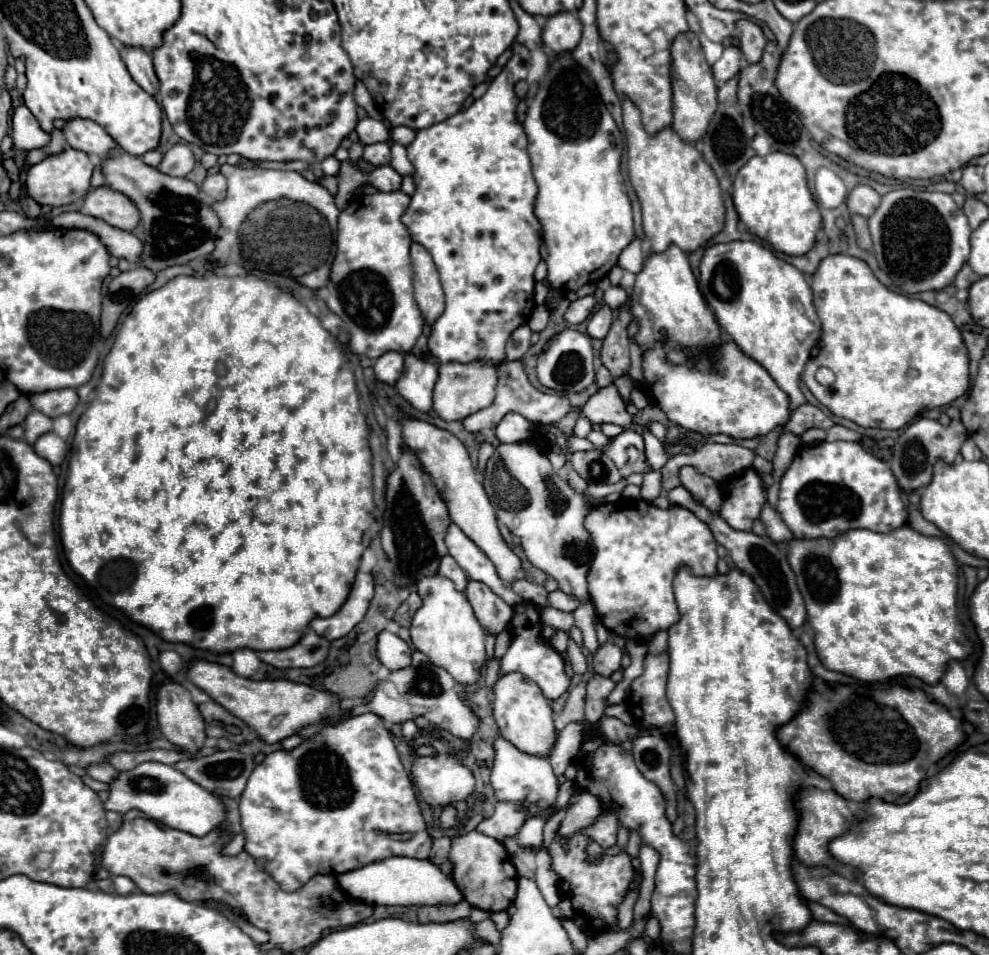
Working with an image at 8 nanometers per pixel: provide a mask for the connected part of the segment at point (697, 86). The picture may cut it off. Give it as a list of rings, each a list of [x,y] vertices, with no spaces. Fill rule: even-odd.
[[[688,30],[674,38],[672,42],[672,90],[674,90],[674,122],[672,128],[684,138],[686,142],[696,142],[706,134],[706,128],[716,112],[718,106],[718,86],[712,74],[712,68],[708,66],[698,36]]]

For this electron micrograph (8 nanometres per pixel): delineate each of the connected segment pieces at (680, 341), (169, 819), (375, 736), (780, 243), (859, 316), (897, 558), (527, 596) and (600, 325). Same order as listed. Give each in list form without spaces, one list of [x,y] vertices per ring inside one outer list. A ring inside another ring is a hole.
[[[670,244],[664,252],[652,252],[644,260],[642,270],[636,274],[630,308],[634,318],[640,322],[634,342],[644,348],[652,346],[656,340],[668,338],[670,362],[690,364],[680,346],[688,346],[692,352],[700,352],[704,346],[708,346],[708,342],[716,342],[716,338],[720,338],[716,318],[698,290],[698,282],[688,264],[688,256],[676,244]],[[662,330],[666,330],[666,334],[662,334]]]
[[[142,762],[132,770],[118,772],[118,776],[110,782],[106,810],[124,814],[132,808],[138,808],[148,818],[164,826],[194,836],[204,836],[224,822],[224,804],[212,792],[204,790],[190,778],[184,778],[184,774],[180,774],[174,766],[160,764],[160,762]]]
[[[360,714],[356,718],[326,724],[318,734],[294,750],[276,750],[258,764],[240,796],[242,830],[246,832],[248,854],[252,854],[264,870],[268,870],[284,890],[298,890],[312,874],[340,876],[366,864],[390,858],[412,856],[428,858],[432,840],[426,832],[426,822],[416,802],[416,794],[408,772],[404,770],[392,734],[376,714]],[[382,832],[416,832],[412,840],[390,840]]]
[[[786,152],[750,158],[734,178],[734,206],[746,228],[758,238],[770,242],[778,252],[790,256],[806,254],[821,229],[820,210],[808,190],[802,162]]]
[[[846,254],[826,256],[814,272],[812,292],[816,312],[822,320],[822,338],[804,368],[802,380],[832,414],[848,418],[864,428],[896,430],[914,422],[926,410],[950,404],[968,390],[968,350],[954,320],[924,300],[892,292],[874,276],[864,260]],[[820,366],[836,374],[832,386],[816,382],[814,374]]]
[[[900,526],[888,534],[880,534],[880,532],[872,532],[866,528],[856,528],[856,530],[846,530],[844,534],[836,536],[836,538],[792,538],[788,542],[778,544],[786,556],[788,556],[788,564],[796,574],[796,582],[798,582],[798,590],[804,596],[806,602],[806,610],[808,610],[808,622],[814,628],[814,644],[816,644],[816,654],[820,658],[820,662],[828,668],[828,670],[836,670],[848,676],[854,676],[862,682],[886,682],[894,676],[916,676],[922,678],[928,684],[936,684],[942,674],[946,672],[946,666],[950,660],[964,660],[968,654],[972,654],[972,644],[970,640],[966,640],[962,624],[956,618],[956,584],[958,584],[958,566],[956,566],[956,558],[952,556],[952,552],[948,550],[946,542],[942,538],[932,538],[932,536],[924,536],[920,532],[916,532],[914,528]]]
[[[518,580],[512,584],[512,590],[522,596],[524,602],[530,602],[534,606],[538,606],[540,610],[544,610],[548,606],[548,592],[544,586],[528,582],[528,580]]]
[[[600,306],[590,318],[588,318],[588,336],[604,340],[610,326],[612,326],[612,310],[610,306]]]

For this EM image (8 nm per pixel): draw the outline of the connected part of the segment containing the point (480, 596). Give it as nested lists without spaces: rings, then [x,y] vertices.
[[[468,580],[468,586],[464,592],[476,612],[476,618],[490,634],[500,634],[502,630],[506,630],[514,614],[512,606],[500,600],[486,584],[476,580]]]

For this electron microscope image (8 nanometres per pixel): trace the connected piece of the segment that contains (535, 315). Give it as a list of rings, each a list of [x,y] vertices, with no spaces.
[[[536,306],[536,310],[532,312],[532,316],[528,320],[528,326],[532,328],[532,332],[542,332],[548,324],[548,316],[550,316],[550,312],[546,310],[546,306]]]

